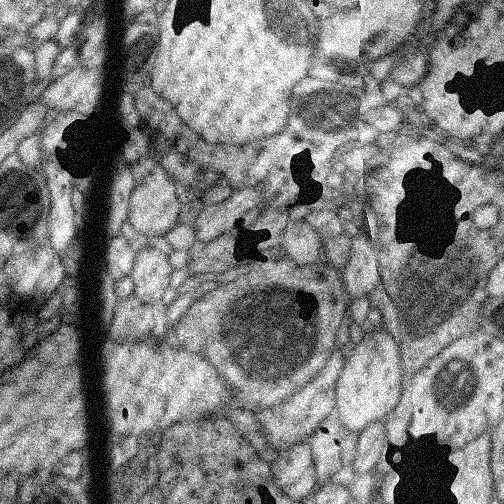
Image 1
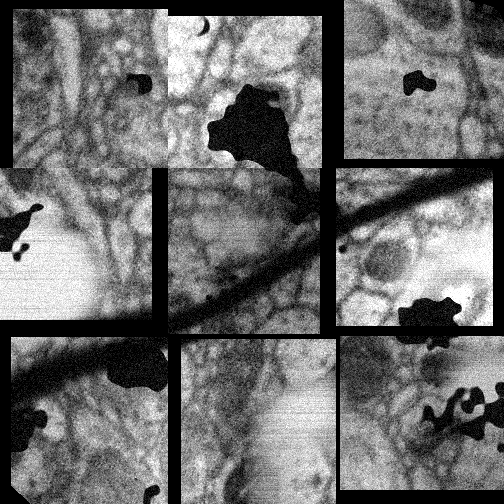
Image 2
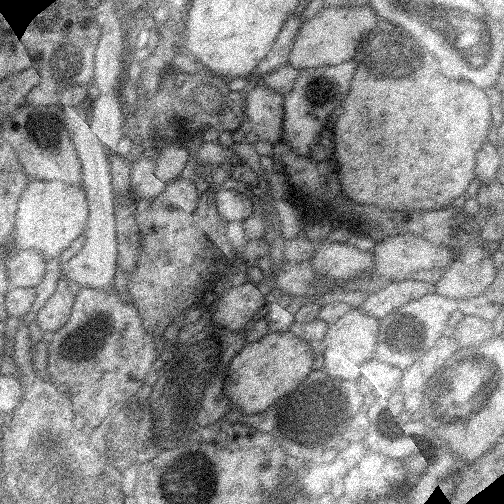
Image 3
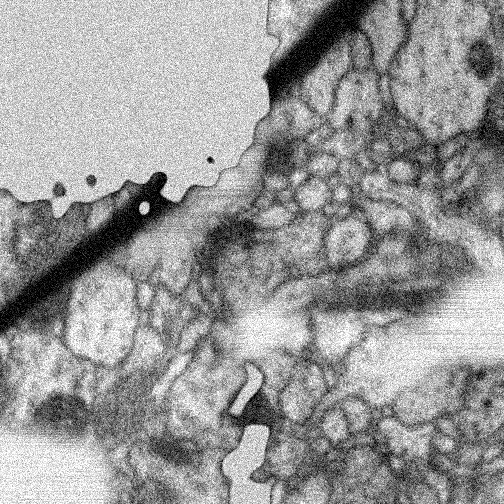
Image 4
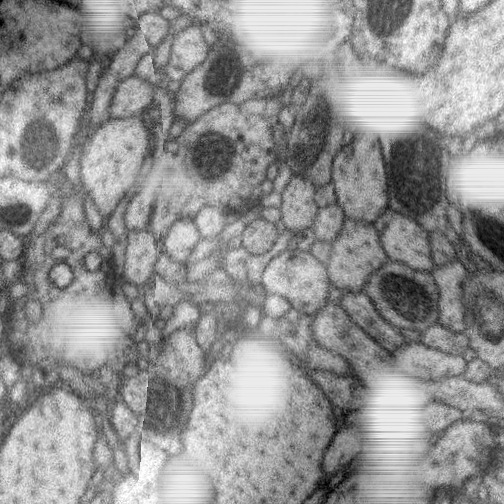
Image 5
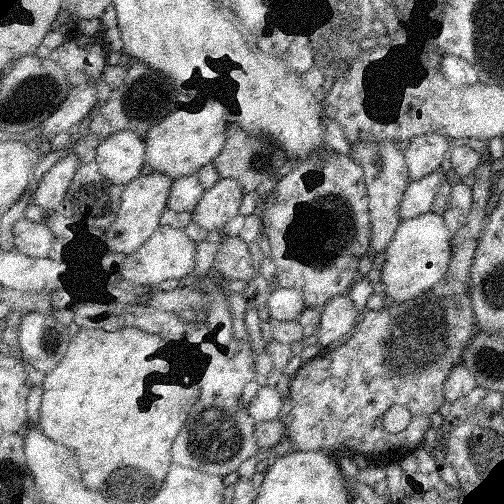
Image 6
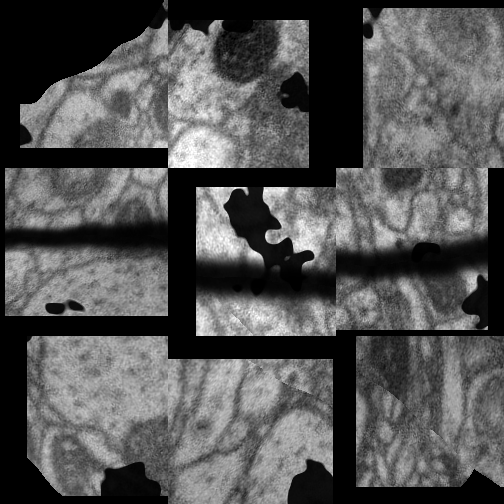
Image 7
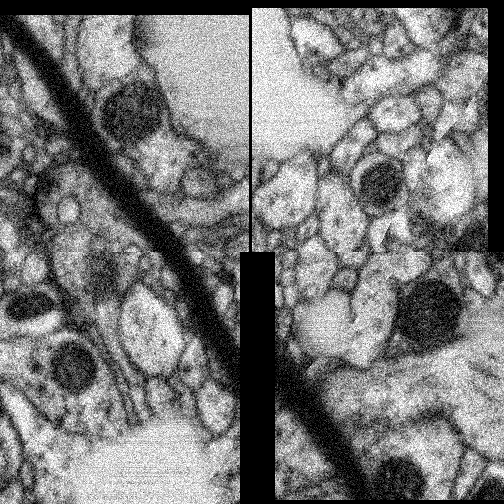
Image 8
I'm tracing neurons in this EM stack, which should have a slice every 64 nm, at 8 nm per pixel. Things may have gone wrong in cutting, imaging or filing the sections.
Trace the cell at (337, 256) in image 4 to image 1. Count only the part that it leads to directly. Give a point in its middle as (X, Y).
(364, 270)

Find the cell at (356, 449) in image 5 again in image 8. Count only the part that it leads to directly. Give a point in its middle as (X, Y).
(317, 43)

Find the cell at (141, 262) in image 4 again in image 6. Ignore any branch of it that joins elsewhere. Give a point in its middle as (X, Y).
(185, 194)

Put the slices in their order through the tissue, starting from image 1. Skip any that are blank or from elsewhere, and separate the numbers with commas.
1, 6, 8, 5, 2, 3, 7, 4

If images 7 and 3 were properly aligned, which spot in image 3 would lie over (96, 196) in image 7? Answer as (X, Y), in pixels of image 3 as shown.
(444, 358)

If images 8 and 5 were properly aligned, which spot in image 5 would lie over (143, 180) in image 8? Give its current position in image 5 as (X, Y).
(164, 336)

